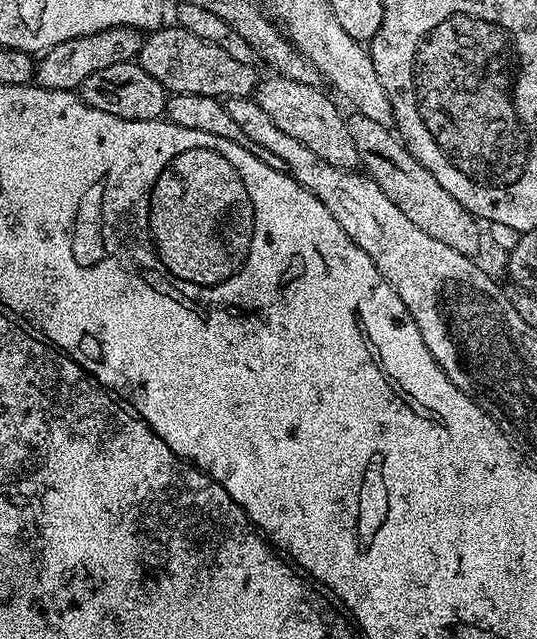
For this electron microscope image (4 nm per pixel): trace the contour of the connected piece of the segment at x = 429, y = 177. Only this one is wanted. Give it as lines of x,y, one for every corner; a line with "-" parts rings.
353,111
347,115
348,134
355,143
359,165
384,194
420,230
470,259
475,259
482,246
481,223
452,198
426,167
416,162
410,149
389,125
375,122
367,115

